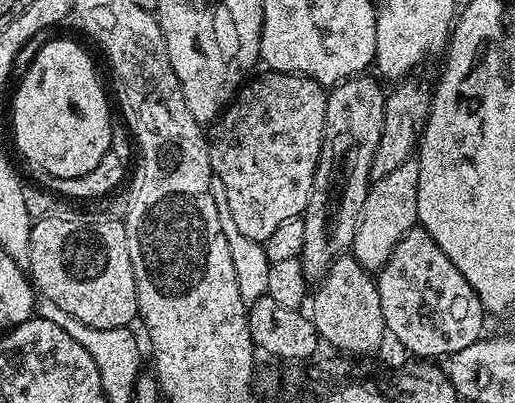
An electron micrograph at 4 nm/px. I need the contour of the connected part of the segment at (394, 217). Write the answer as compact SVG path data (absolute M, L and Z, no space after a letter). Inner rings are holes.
M417 157L409 158L400 168L388 172L388 176L377 179L371 185L368 196L364 200L364 208L358 217L358 227L352 253L354 259L362 267L371 272L381 270L382 266L392 256L396 244L407 232L419 225L418 221L418 189L420 188L420 168Z

